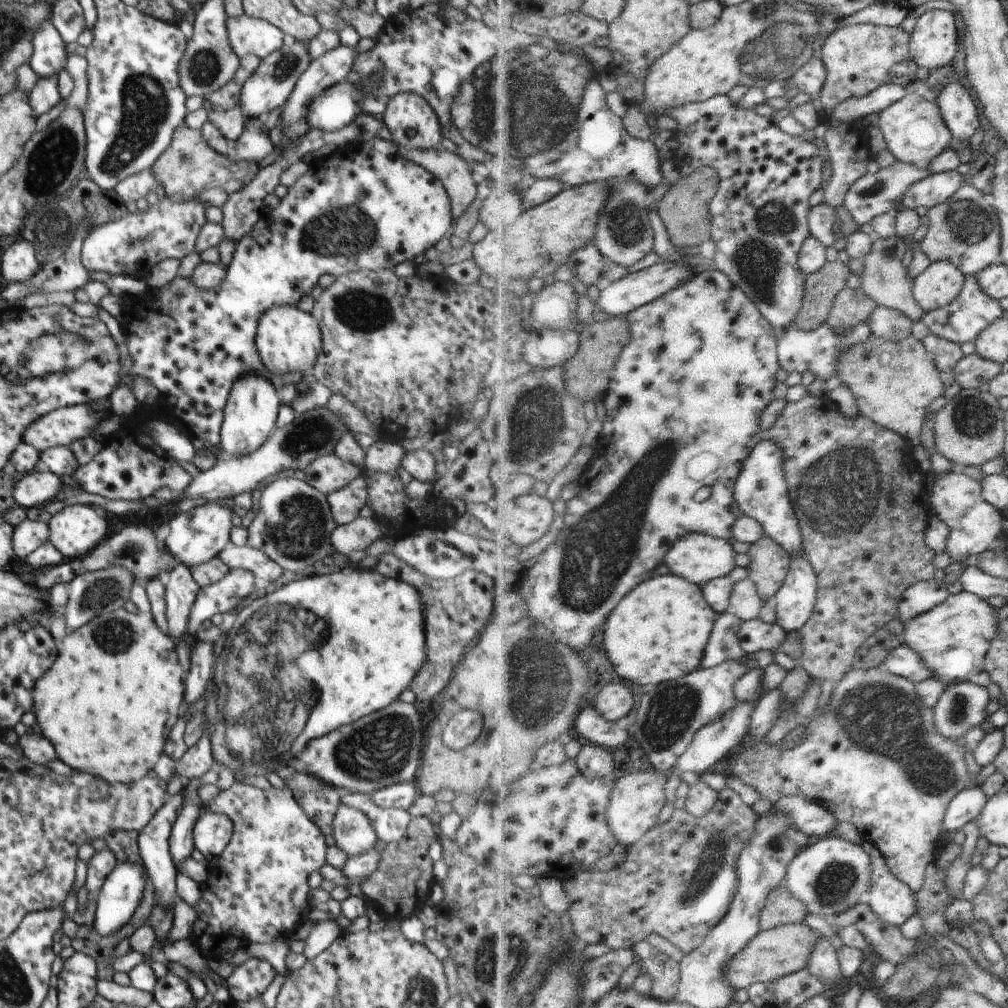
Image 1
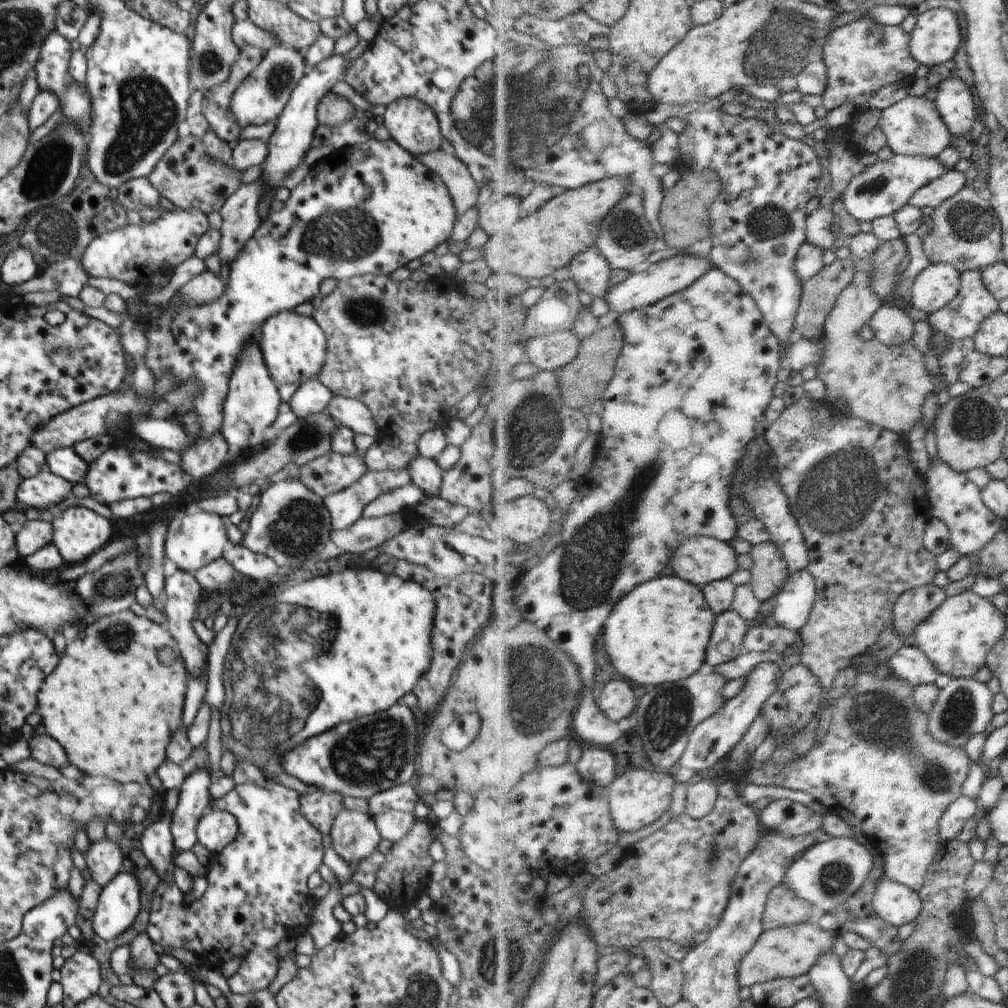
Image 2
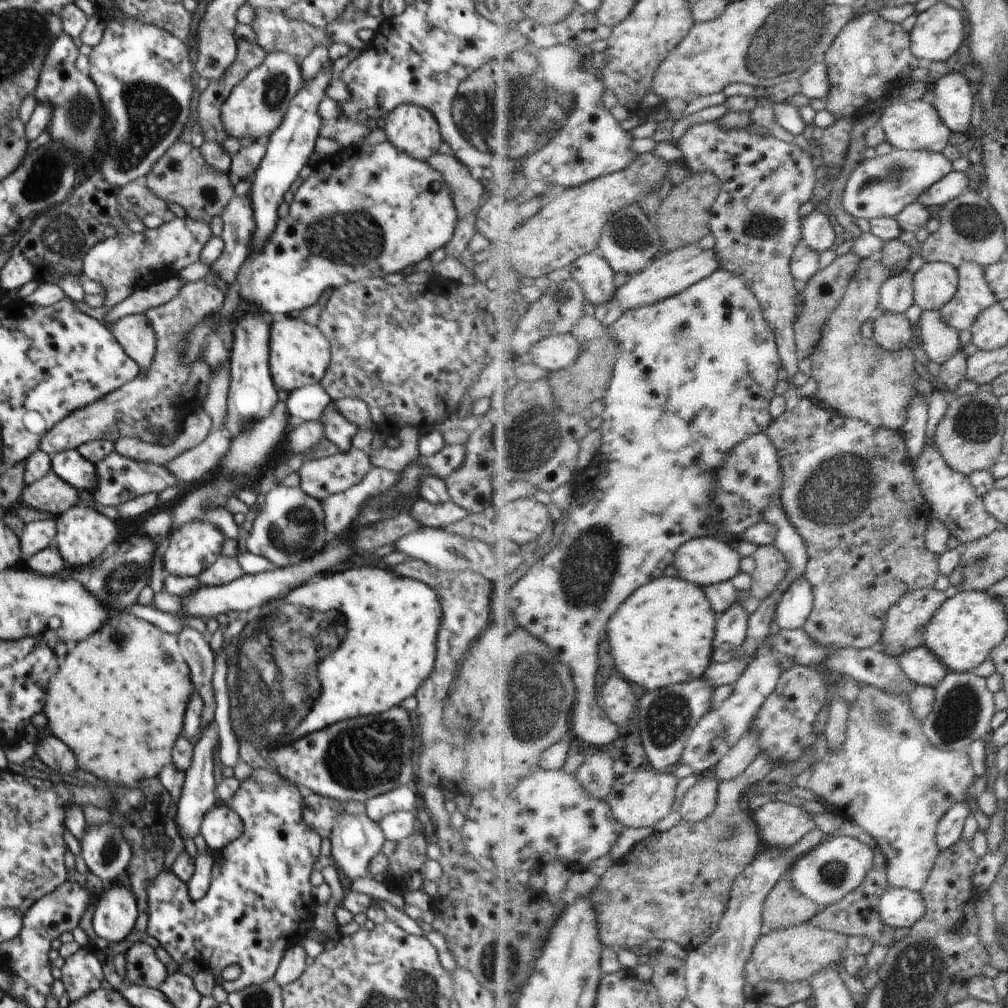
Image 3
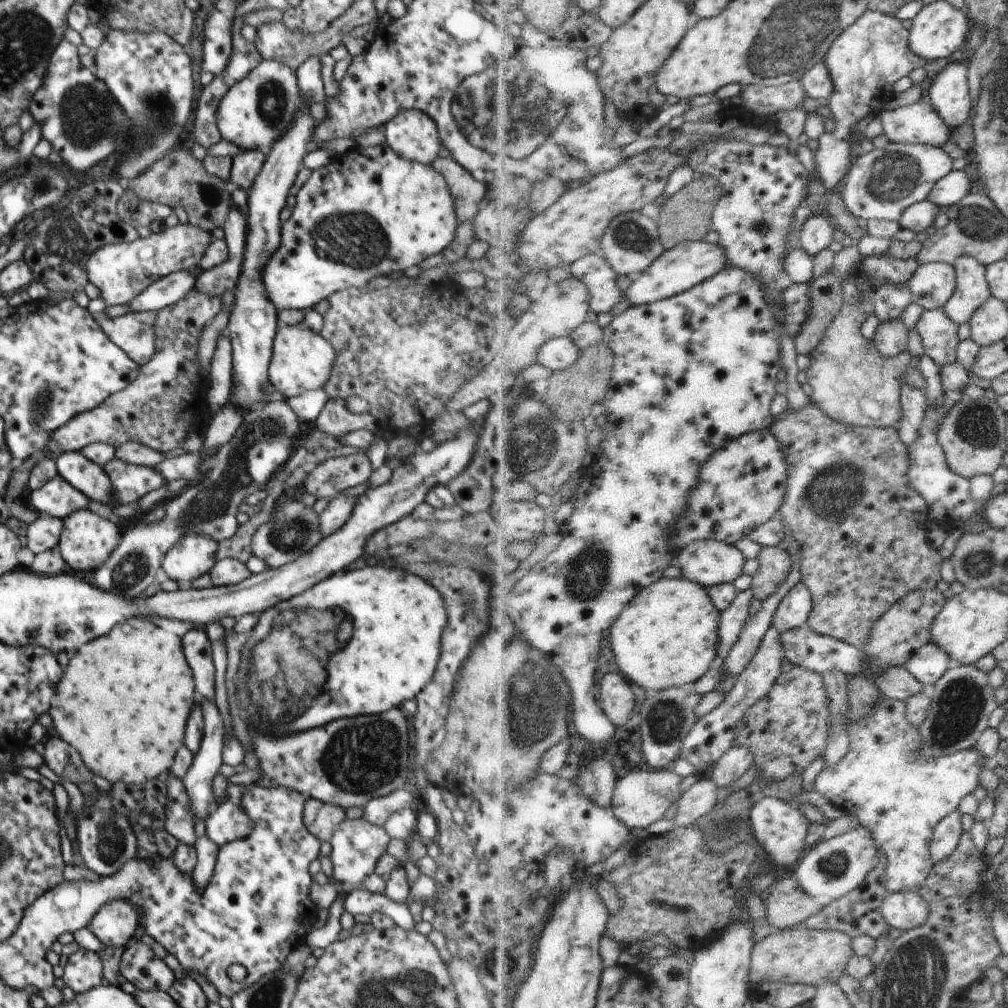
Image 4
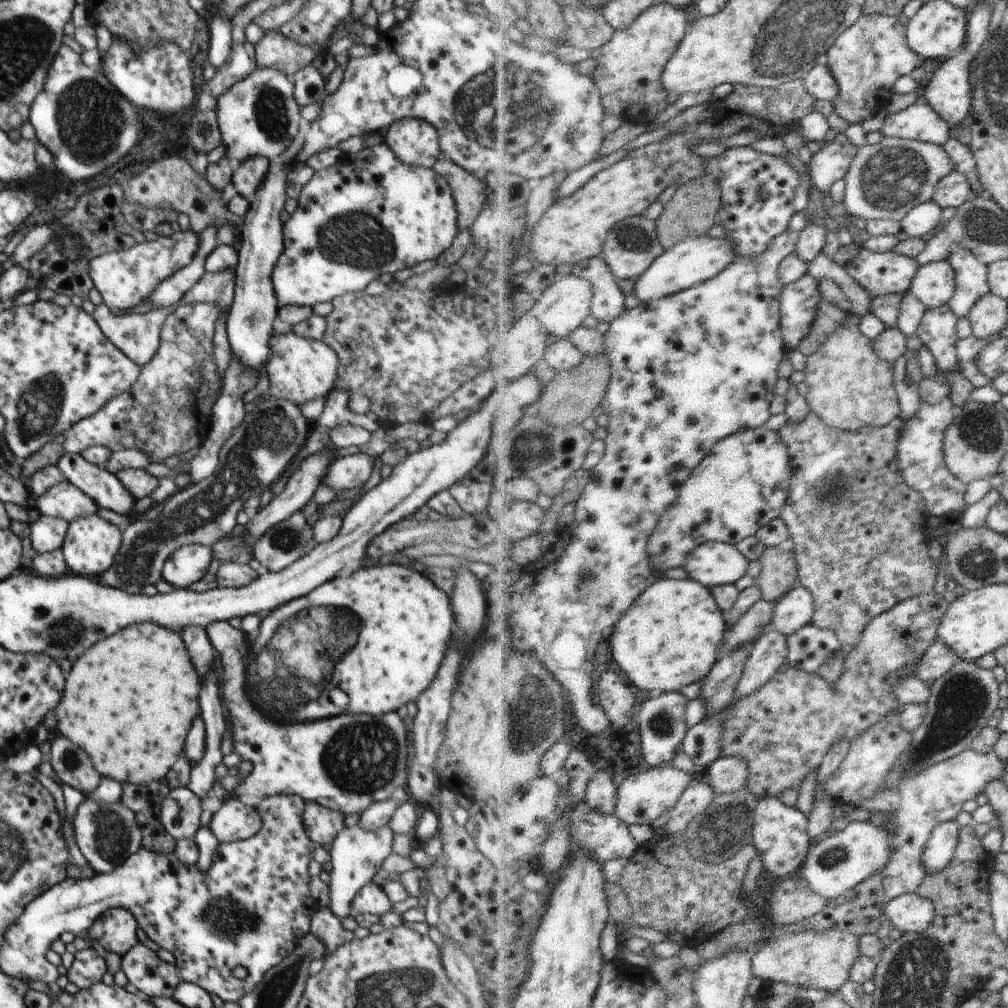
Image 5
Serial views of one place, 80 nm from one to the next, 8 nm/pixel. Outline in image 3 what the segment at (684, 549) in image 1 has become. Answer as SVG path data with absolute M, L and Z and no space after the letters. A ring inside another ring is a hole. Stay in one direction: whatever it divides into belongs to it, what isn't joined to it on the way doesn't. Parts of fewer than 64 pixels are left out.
M714 536L696 537L680 548L674 566L680 577L708 588L736 578L742 572L744 557L740 550L732 546L732 542L727 543Z

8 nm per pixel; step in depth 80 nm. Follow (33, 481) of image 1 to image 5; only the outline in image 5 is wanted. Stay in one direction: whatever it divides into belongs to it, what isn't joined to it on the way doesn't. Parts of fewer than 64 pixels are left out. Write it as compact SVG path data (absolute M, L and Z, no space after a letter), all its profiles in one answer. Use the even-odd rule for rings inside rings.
M66 480L54 485L46 494L32 498L32 504L35 514L62 517L68 522L96 515L98 510L87 494Z

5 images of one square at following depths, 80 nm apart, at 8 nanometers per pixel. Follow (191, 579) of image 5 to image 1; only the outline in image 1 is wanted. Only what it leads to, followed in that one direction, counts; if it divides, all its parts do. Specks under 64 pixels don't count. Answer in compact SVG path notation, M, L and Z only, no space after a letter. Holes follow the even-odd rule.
M206 502L204 506L198 506L189 513L175 513L170 522L170 534L166 540L165 548L172 552L174 559L180 560L189 568L200 566L204 562L209 562L231 542L231 531L234 528L232 517L233 509L227 504L220 502Z

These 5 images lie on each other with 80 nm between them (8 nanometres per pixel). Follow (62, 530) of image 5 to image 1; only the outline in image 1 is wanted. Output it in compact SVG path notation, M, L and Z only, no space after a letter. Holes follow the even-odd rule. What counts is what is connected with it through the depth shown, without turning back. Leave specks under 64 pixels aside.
M27 519L13 528L12 548L15 556L20 559L25 560L28 554L46 542L49 542L49 532L44 522Z

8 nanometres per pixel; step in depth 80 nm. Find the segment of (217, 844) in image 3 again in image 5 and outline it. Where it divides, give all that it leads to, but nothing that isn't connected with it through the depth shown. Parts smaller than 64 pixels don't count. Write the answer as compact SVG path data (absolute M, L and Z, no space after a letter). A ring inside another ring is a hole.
M231 796L212 815L209 829L220 843L229 843L254 836L262 828L262 823L253 803Z

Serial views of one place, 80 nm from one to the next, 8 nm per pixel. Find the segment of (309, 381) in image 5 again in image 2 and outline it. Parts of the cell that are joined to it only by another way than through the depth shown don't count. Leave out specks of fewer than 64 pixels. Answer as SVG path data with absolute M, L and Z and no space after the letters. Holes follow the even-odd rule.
M280 310L264 320L257 337L264 364L278 388L294 382L305 383L315 378L324 366L326 335L313 317L301 316L292 310Z

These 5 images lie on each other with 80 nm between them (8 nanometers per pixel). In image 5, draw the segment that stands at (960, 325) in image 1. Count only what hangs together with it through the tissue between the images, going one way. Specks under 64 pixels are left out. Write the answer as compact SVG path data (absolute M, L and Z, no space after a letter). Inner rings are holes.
M954 244L950 251L947 259L955 268L955 294L947 305L962 318L990 291L988 266L963 244Z

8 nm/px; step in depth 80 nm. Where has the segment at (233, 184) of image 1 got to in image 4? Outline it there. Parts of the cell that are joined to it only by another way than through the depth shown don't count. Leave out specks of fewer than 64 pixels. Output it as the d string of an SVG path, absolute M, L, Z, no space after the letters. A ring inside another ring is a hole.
M182 149L176 152L169 151L161 159L158 159L155 163L148 166L140 176L130 181L128 190L136 193L138 198L150 201L151 203L160 203L172 209L176 208L176 206L184 208L186 214L188 214L188 220L191 225L211 232L214 229L223 228L231 211L233 200L231 195L226 192L226 183L226 181L208 174L202 161L195 159L191 152Z

